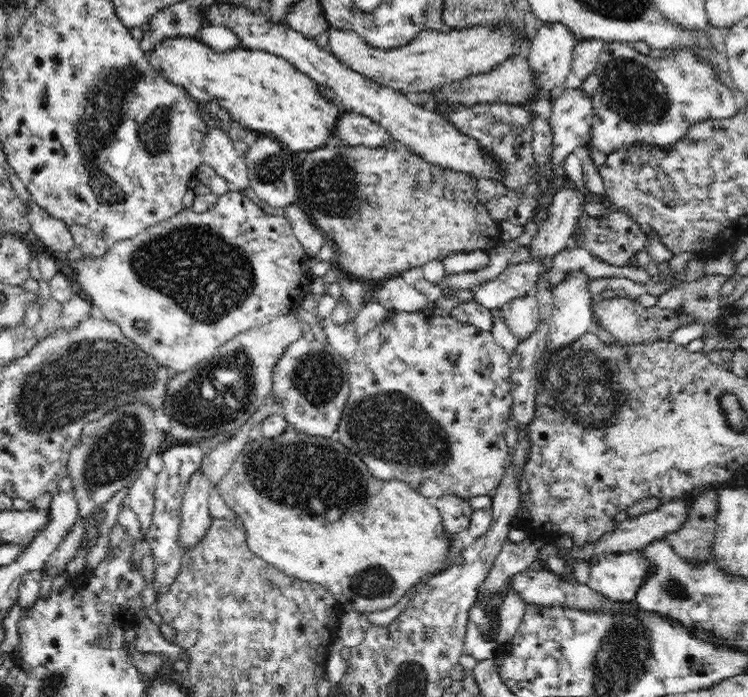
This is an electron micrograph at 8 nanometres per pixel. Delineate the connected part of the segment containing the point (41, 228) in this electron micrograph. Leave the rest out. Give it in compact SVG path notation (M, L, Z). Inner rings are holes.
M28 198L28 204L24 207L32 232L48 246L51 253L58 251L67 254L75 250L74 234L66 223L52 216L33 198Z

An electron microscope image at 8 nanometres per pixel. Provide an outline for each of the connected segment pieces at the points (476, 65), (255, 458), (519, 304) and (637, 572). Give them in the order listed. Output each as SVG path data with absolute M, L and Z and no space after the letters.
M512 19L459 29L450 28L445 33L426 31L408 46L396 50L374 48L355 32L333 27L328 30L328 36L328 50L352 69L404 93L426 92L436 85L452 84L471 76L492 73L505 62L520 57L524 48L533 40L526 28Z
M291 429L276 438L247 444L228 472L215 482L215 487L222 500L240 516L244 525L248 527L248 543L252 550L288 577L326 587L332 597L341 602L344 611L367 615L396 606L398 601L407 603L406 598L408 601L415 600L430 581L450 570L459 558L458 552L454 556L454 533L448 531L447 526L444 525L444 517L431 497L420 494L404 481L385 481L376 477L364 459L344 446L344 443L336 436L322 438Z
M534 293L530 296L516 297L500 309L503 323L508 332L519 342L528 340L536 334L540 324L540 304Z
M644 549L629 551L600 551L591 559L590 579L587 586L596 594L617 603L635 601L638 594L656 574L656 561Z

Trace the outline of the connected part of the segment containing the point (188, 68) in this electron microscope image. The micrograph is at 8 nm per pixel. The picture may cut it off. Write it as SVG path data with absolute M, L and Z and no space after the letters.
M170 38L160 42L148 53L148 62L161 77L170 82L186 87L197 100L208 102L217 100L225 107L232 119L240 122L246 130L254 130L261 135L271 136L282 142L292 152L299 150L314 151L338 146L341 142L341 125L348 114L344 104L330 100L318 89L312 77L300 72L285 58L260 52L255 49L234 48L223 53L216 53L212 47L198 39Z

